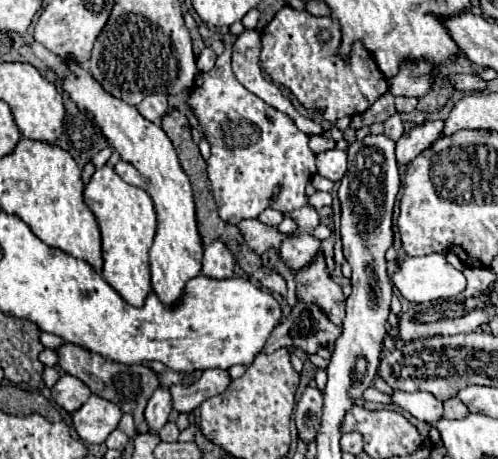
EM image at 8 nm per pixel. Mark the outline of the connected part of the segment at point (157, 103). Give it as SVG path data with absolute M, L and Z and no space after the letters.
M152 93L146 95L144 101L138 105L138 111L142 117L146 117L152 123L160 123L160 119L168 113L168 99L162 93Z

